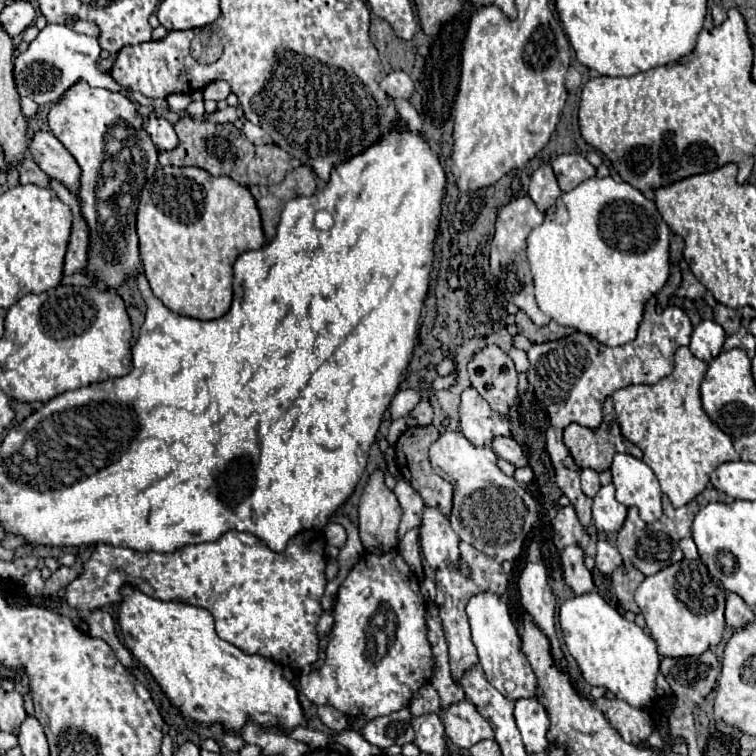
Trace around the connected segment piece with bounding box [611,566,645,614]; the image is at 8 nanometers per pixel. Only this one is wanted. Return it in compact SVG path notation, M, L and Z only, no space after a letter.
M623 566L621 568L617 568L613 574L611 574L611 580L613 580L613 586L615 586L615 594L617 594L617 598L619 598L619 604L623 606L623 610L631 610L631 612L639 612L639 608L637 608L637 604L635 604L635 600L633 600L633 592L635 592L635 588L643 582L643 574L637 570L637 568L633 568L633 570L625 570Z

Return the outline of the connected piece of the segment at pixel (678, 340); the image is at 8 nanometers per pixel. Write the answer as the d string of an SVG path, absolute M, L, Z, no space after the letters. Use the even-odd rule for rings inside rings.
M655 298L645 304L643 322L639 324L637 338L625 346L605 346L595 338L575 332L571 336L533 344L529 348L529 384L535 388L535 396L545 404L549 414L549 428L547 428L547 452L551 456L555 468L555 482L561 492L571 500L581 526L587 530L591 524L591 504L593 500L583 494L579 486L579 472L565 464L569 456L567 446L563 444L563 430L577 422L587 428L597 428L601 424L601 408L607 396L615 390L631 386L631 384L657 384L661 378L669 376L673 370L673 354L679 346L689 344L689 336L693 332L693 324L687 314L677 308L669 306L661 314L655 312Z

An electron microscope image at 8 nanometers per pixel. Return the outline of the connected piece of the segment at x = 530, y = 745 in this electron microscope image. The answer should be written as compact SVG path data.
M517 700L515 702L515 720L517 720L517 728L523 736L527 754L545 752L549 748L549 740L547 740L549 716L537 700Z

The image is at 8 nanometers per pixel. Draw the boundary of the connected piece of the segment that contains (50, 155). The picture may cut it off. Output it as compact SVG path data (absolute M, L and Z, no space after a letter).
M37 132L31 140L31 152L39 168L51 180L61 182L69 192L79 194L81 168L77 168L69 150L51 132Z

